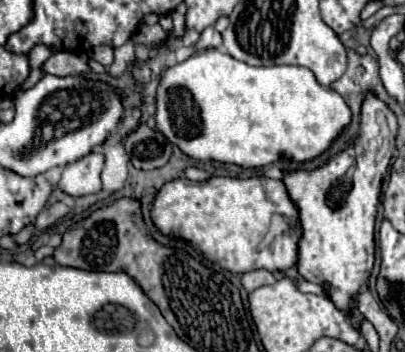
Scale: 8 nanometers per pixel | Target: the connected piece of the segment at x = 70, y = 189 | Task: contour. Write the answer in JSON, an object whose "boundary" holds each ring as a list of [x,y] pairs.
{"boundary":[[[89,152],[73,164],[67,164],[63,176],[59,180],[59,188],[69,196],[87,196],[101,190],[101,170],[103,170],[103,154]]]}

